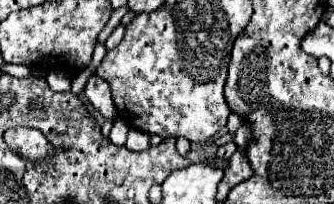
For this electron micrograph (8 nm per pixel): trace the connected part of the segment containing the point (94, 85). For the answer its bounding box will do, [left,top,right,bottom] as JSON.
[85,75,117,121]

